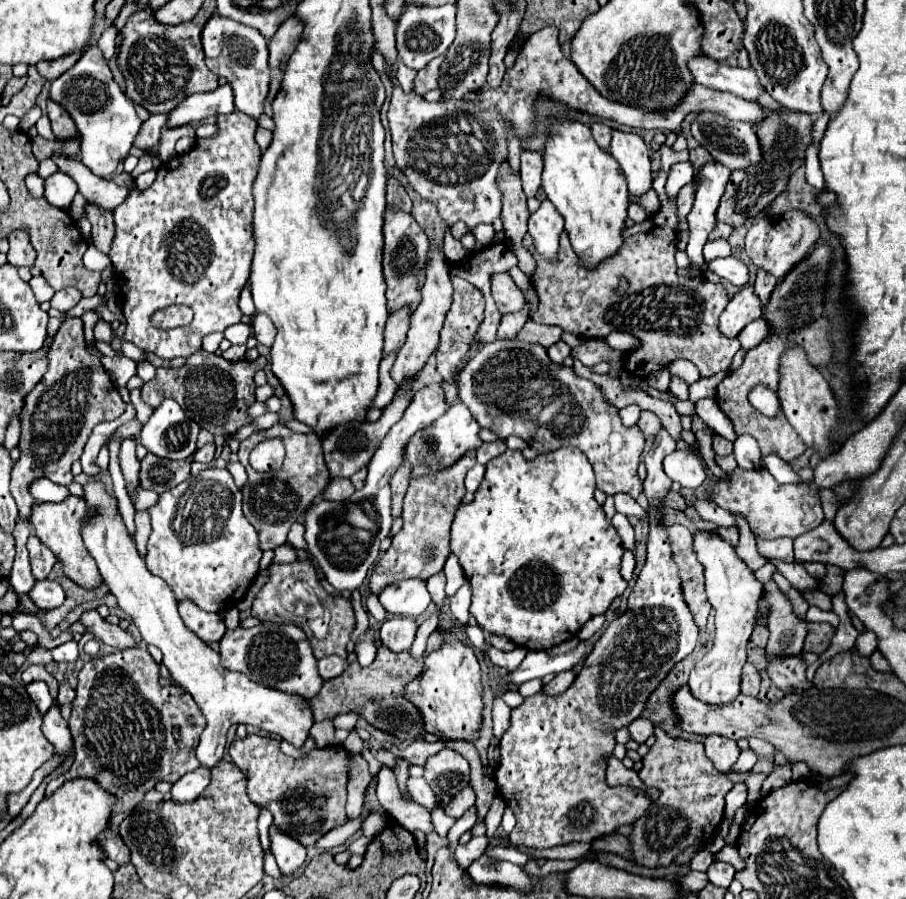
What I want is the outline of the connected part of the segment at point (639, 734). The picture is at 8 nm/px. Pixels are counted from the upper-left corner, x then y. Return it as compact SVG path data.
M640 717L640 719L632 721L632 725L628 725L628 731L630 731L630 735L632 735L634 741L644 743L652 735L652 721Z

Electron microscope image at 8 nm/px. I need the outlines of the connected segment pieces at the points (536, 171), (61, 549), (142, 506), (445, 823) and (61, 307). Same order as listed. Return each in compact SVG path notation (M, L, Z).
M524 149L520 153L520 171L522 171L522 187L526 197L534 197L536 191L540 189L542 181L542 153L538 151L528 151Z
M66 497L60 503L34 503L30 513L30 523L34 527L34 535L58 557L58 561L64 565L64 573L76 581L82 587L94 587L102 581L96 561L90 557L88 549L84 547L84 541L80 537L80 517L84 517L84 499L80 497Z
M140 489L138 499L136 499L136 509L138 509L138 511L148 511L148 509L152 509L156 503L158 503L158 495L156 495L156 493L152 493L152 491L148 493L148 491Z
M440 807L440 809L434 809L434 811L432 811L432 823L434 823L436 833L438 833L440 837L446 837L448 831L450 831L450 827L456 823L456 819L454 819L454 817L448 817L448 815L444 813L444 809Z
M66 287L66 289L62 289L62 291L56 291L56 295L52 297L52 307L54 309L58 309L58 311L68 311L68 309L72 309L78 301L82 299L82 295L80 295L80 291L78 289L74 289L74 287Z

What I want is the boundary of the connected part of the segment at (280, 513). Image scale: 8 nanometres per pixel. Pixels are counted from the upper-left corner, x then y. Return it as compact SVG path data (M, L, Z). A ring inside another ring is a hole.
M278 423L278 425L270 427L268 433L264 433L264 435L254 433L248 439L240 441L238 457L248 473L248 483L242 489L244 515L248 517L248 521L252 521L252 525L256 525L256 529L260 533L260 547L276 549L286 543L290 525L308 509L308 505L324 491L324 487L330 481L330 473L328 473L328 467L326 467L324 455L322 455L322 441L316 433L308 433L308 435L292 433L288 427ZM278 435L284 439L286 457L284 457L282 469L278 471L280 481L274 481L272 473L258 473L256 469L252 469L252 465L248 463L248 455L250 455L250 447L254 447L258 441L262 441L264 437L278 437Z

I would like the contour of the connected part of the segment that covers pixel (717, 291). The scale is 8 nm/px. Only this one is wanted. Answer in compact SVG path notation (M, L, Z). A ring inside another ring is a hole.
M663 144L660 152L661 165L654 179L654 189L660 195L660 211L640 223L638 229L624 229L622 247L612 257L600 261L596 269L580 265L566 231L562 231L560 237L558 263L544 261L536 253L530 233L524 235L522 245L536 259L532 285L540 299L540 307L532 321L558 325L568 333L576 333L588 339L608 337L612 331L626 331L628 327L630 333L642 339L642 345L626 355L624 369L628 373L644 377L668 367L674 359L682 357L692 361L700 369L702 377L712 377L730 367L732 357L740 349L740 341L728 339L720 333L718 319L728 303L726 289L706 281L704 277L682 277L676 273L676 203L666 197L664 183L672 163L688 161L688 149L676 153ZM620 277L626 277L630 287L618 295L616 287Z

